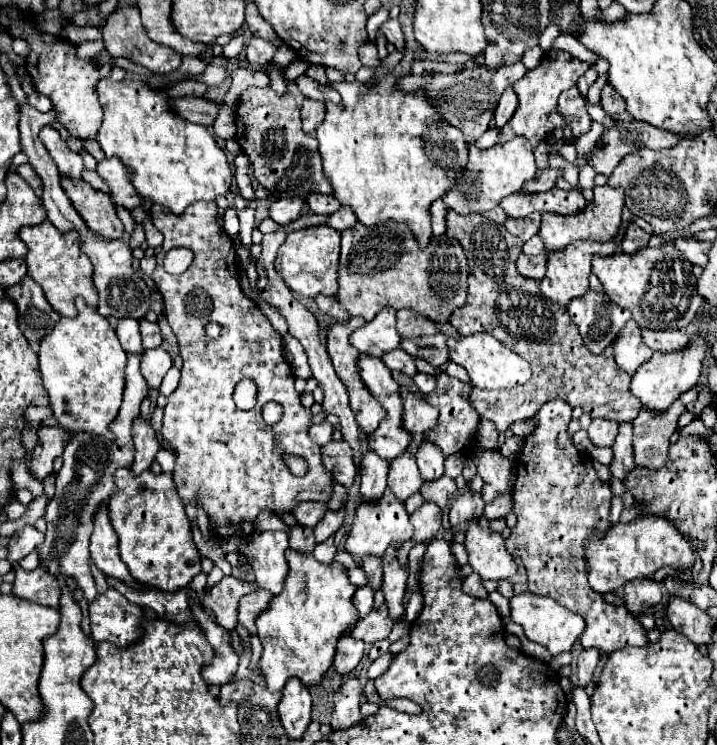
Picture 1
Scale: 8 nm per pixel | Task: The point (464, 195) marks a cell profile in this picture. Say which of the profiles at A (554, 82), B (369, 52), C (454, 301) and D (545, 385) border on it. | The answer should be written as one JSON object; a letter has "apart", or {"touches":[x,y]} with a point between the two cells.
{"A":{"touches":[519,136]},"B":"apart","C":"apart","D":{"touches":[465,215]}}

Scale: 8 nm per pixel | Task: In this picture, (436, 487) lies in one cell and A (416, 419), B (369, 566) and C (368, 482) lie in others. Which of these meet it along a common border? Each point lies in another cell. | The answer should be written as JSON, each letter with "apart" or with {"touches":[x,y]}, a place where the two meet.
{"A":"apart","B":"apart","C":"apart"}

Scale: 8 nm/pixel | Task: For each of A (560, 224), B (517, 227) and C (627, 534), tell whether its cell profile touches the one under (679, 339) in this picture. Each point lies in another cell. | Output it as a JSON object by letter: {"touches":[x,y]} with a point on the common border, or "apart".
{"A":"apart","B":"apart","C":"apart"}

